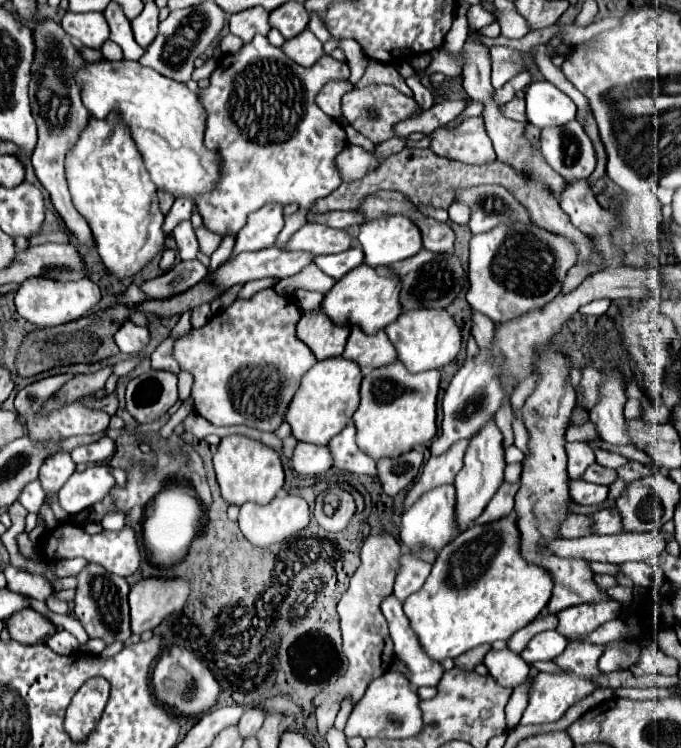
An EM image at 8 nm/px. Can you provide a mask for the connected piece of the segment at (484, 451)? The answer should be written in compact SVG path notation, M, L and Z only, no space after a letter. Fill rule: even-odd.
M495 420L487 422L483 428L475 432L471 438L467 452L465 452L465 466L455 478L455 490L457 490L457 518L459 518L459 530L469 528L469 524L485 510L487 502L493 498L493 494L503 484L503 472L505 472L505 446L503 446L503 434L495 426Z

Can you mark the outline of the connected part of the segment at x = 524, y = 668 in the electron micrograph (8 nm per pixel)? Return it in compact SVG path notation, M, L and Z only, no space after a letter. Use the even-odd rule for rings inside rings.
M507 648L499 650L499 652L489 650L483 664L487 666L487 670L495 678L495 682L503 688L515 690L517 686L525 684L525 680L529 678L529 664Z

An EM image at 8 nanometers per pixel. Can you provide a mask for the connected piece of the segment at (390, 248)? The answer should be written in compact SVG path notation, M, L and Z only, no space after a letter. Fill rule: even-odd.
M405 214L363 222L359 242L369 266L389 266L415 256L423 248L419 228Z

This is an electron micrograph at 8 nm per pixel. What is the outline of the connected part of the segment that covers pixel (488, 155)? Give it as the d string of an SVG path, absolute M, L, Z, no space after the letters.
M467 118L455 130L437 128L433 132L431 150L443 158L475 166L491 164L497 158L491 146L491 138L487 138L483 118Z

